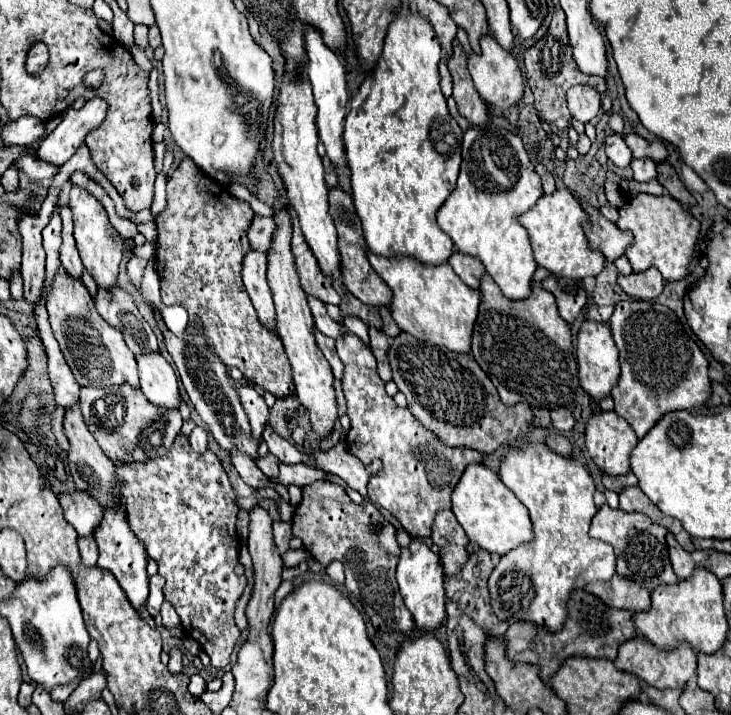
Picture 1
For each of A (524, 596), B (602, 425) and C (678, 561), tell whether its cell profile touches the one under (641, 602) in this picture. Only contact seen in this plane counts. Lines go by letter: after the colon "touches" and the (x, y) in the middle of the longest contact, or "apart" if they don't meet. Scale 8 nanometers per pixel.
A: touches (600, 580)
B: apart
C: apart

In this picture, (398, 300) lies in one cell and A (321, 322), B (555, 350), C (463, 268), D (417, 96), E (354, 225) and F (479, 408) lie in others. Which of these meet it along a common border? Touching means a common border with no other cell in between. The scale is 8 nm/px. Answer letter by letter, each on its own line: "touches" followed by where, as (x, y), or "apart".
A: apart
B: touches (474, 320)
C: touches (460, 278)
D: touches (406, 257)
E: touches (380, 277)
F: touches (433, 344)

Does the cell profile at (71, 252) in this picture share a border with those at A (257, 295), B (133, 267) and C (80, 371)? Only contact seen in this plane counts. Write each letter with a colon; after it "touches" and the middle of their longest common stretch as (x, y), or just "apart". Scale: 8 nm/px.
A: apart
B: apart
C: touches (69, 274)

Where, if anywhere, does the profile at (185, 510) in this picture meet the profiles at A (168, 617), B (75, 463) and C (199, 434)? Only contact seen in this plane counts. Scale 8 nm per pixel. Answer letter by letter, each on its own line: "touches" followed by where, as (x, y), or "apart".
A: touches (175, 610)
B: touches (118, 481)
C: touches (192, 446)

